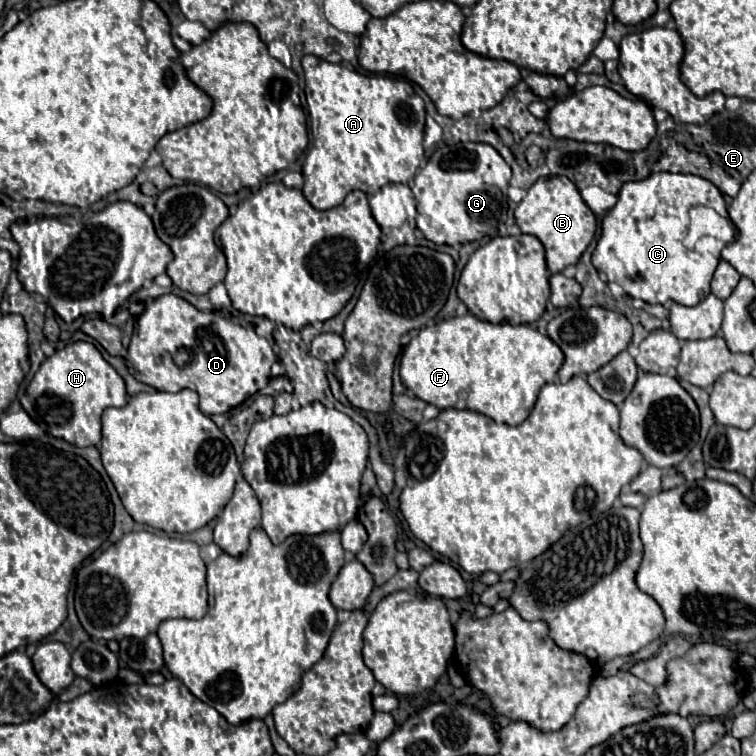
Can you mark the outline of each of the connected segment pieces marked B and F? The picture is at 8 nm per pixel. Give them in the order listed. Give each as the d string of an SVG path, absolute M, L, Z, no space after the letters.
M549 176L537 180L527 190L527 196L519 202L515 220L523 234L537 236L539 242L545 246L547 270L551 274L563 272L563 268L567 268L569 264L577 264L579 256L587 250L597 230L595 214L583 202L579 190L571 180L567 180L567 176Z
M467 314L423 328L415 338L411 338L411 342L405 346L401 354L399 372L403 384L427 404L435 404L441 410L473 410L489 416L499 424L517 426L529 416L541 386L553 382L559 368L563 366L563 360L565 356L561 348L549 336L541 334L529 324L489 324L475 318L473 314Z

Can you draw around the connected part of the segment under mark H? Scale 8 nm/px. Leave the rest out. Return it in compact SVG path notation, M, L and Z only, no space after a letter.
M71 342L49 356L33 376L27 394L21 398L25 412L51 436L75 446L99 446L101 414L107 406L125 406L127 392L123 378L101 356L91 342Z

